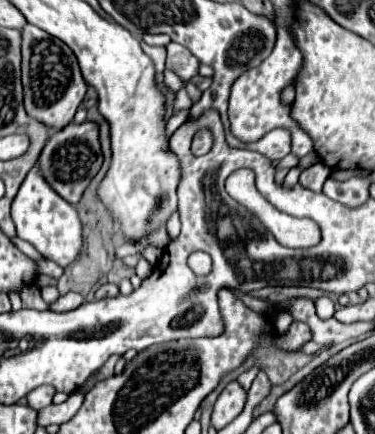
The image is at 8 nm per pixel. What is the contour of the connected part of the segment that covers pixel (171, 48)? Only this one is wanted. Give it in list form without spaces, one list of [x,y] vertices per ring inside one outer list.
[[[169,43],[167,45],[167,69],[177,73],[187,83],[193,75],[197,75],[199,65],[193,65],[193,55],[183,45]]]

